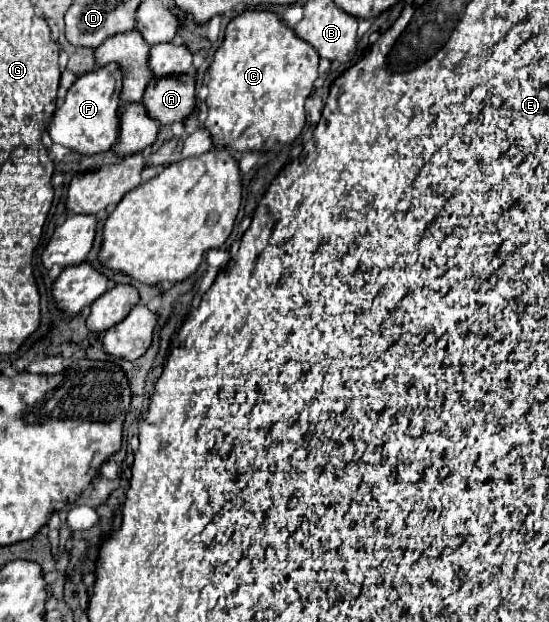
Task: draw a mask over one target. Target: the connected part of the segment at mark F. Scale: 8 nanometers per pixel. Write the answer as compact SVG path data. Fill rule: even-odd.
M112 62L90 70L76 78L74 86L68 88L64 104L54 112L48 134L52 142L72 148L80 154L98 154L110 150L118 138L118 106L122 90L122 66Z

